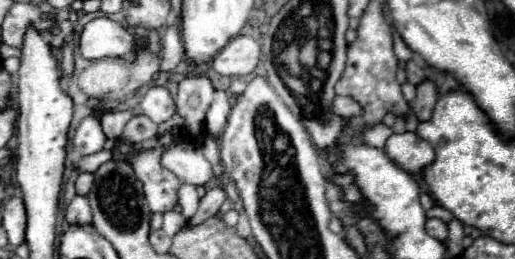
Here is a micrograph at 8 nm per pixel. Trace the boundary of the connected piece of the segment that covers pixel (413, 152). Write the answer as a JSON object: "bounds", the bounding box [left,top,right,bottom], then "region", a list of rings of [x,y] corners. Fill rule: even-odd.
{"bounds":[384,132,434,172],"region":[[[416,132],[392,134],[386,140],[384,150],[406,172],[418,172],[434,160],[434,150],[430,142],[422,140]]]}

